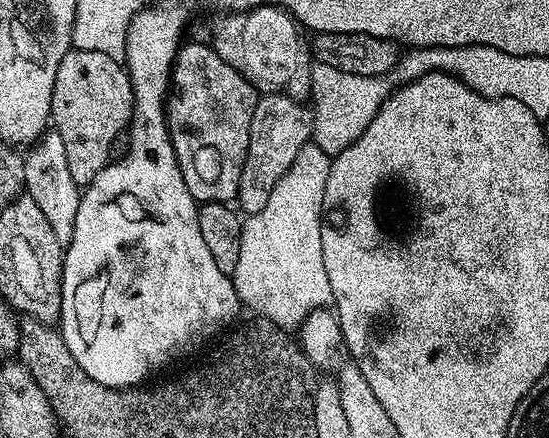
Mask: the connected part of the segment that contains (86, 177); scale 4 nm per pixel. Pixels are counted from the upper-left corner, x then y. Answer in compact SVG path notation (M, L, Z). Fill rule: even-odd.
M68 50L57 68L50 121L65 140L65 160L69 160L69 172L80 188L86 188L112 161L109 144L113 136L128 129L134 109L135 97L123 62L96 50Z

